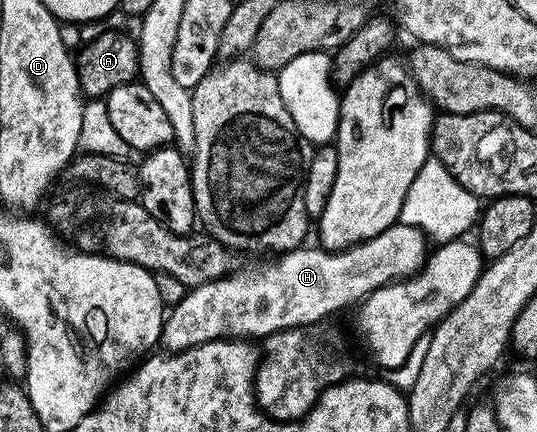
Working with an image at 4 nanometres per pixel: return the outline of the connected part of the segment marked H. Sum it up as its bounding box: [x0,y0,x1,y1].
[160,221,427,353]

